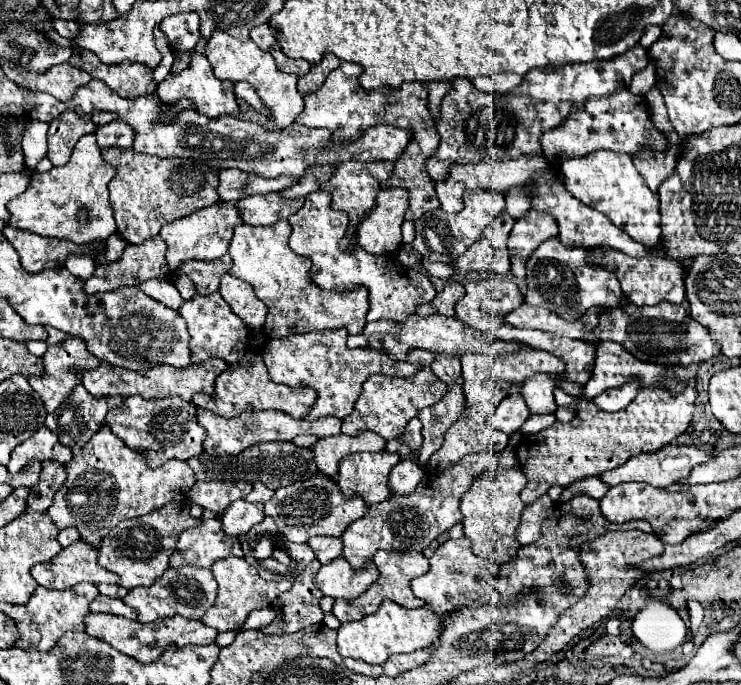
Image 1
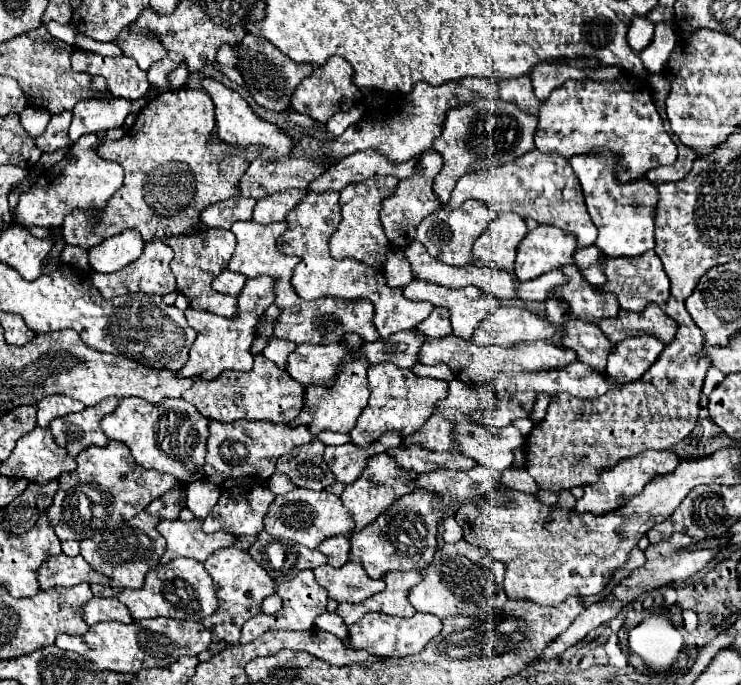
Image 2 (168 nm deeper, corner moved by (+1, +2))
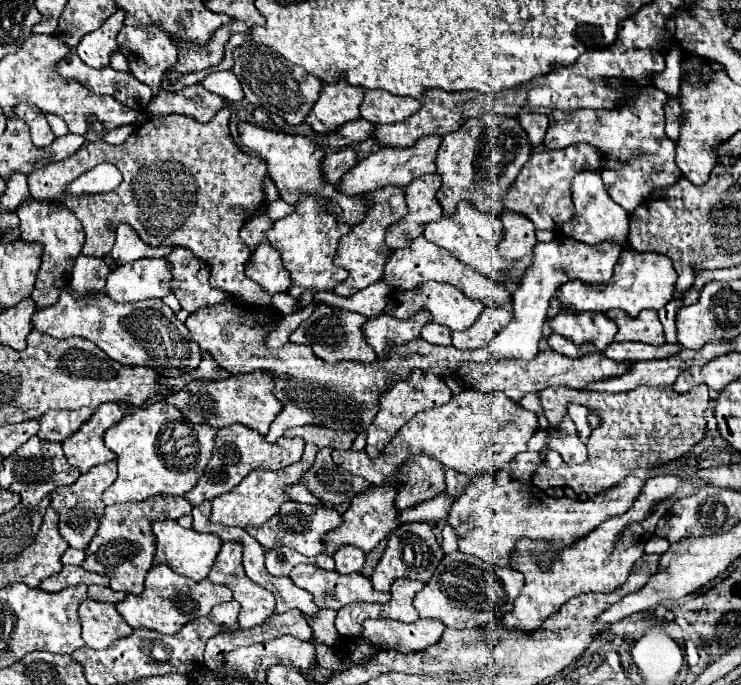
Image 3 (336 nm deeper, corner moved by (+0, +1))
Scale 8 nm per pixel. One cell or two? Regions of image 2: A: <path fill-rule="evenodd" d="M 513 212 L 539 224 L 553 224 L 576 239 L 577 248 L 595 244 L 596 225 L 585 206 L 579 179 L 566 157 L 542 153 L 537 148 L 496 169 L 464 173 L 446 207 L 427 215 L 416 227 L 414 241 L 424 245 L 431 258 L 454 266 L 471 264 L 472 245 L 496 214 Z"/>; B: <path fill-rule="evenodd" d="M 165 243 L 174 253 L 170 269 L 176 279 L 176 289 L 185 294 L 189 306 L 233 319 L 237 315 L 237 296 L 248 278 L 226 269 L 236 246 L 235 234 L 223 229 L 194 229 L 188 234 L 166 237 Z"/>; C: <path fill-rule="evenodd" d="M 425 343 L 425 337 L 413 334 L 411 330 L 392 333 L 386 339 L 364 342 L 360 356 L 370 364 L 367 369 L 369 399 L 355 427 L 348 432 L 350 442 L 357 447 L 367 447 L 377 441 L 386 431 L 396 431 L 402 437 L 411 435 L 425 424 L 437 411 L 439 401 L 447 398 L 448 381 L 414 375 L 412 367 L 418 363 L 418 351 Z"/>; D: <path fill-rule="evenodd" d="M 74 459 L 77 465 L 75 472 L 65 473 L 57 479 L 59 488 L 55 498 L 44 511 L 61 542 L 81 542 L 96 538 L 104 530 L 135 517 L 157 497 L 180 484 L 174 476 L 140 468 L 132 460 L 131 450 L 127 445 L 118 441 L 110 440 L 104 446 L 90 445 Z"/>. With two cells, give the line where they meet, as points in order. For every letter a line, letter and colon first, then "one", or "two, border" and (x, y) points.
A: two, border (444, 207), (454, 209), (465, 200), (477, 199), (496, 213)
B: two, border (225, 269), (211, 282), (211, 287), (218, 292), (236, 298)
C: two, border (370, 365), (388, 361), (396, 366), (411, 369)
D: one

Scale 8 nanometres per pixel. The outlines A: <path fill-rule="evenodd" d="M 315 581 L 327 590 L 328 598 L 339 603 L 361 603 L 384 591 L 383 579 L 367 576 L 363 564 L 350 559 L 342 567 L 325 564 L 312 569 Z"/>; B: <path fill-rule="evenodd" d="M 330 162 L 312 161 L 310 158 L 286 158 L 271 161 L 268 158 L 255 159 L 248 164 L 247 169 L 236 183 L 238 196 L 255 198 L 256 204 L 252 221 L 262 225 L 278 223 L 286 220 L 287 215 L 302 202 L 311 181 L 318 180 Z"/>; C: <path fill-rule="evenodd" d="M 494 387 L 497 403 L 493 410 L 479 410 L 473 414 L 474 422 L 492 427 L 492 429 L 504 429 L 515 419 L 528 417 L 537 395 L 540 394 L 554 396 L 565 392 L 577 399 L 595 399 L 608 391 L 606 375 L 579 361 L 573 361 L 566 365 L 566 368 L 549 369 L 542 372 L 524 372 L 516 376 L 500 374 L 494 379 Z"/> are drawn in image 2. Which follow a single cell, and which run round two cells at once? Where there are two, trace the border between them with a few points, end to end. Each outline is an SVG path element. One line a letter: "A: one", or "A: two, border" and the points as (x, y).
A: one
B: two, border (305, 192), (299, 188), (285, 188), (282, 191), (273, 192), (255, 199)
C: one

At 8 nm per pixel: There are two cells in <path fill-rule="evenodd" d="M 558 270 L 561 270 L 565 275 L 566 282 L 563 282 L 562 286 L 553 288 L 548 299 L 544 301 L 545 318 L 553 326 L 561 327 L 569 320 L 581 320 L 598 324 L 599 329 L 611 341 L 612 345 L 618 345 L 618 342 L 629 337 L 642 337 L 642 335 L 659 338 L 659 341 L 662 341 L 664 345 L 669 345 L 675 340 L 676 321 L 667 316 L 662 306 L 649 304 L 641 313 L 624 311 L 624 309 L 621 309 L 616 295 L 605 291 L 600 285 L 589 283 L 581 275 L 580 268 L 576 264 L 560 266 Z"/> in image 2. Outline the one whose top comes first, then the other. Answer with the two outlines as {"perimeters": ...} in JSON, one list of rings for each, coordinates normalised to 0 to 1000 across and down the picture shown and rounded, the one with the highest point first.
{"perimeters":[[[[769,385],[753,390],[760,401],[762,401],[764,412],[758,418],[746,420],[742,432],[735,442],[735,453],[738,469],[746,476],[760,476],[761,472],[771,467],[794,469],[807,473],[807,469],[814,464],[831,464],[838,453],[835,438],[827,428],[816,425],[812,418],[795,413],[787,401],[784,401],[783,391],[777,385]]],[[[876,444],[865,457],[838,451],[831,464],[814,464],[807,469],[808,480],[826,504],[849,492],[877,489],[889,493],[896,504],[911,496],[914,473],[900,461],[893,447]]]]}

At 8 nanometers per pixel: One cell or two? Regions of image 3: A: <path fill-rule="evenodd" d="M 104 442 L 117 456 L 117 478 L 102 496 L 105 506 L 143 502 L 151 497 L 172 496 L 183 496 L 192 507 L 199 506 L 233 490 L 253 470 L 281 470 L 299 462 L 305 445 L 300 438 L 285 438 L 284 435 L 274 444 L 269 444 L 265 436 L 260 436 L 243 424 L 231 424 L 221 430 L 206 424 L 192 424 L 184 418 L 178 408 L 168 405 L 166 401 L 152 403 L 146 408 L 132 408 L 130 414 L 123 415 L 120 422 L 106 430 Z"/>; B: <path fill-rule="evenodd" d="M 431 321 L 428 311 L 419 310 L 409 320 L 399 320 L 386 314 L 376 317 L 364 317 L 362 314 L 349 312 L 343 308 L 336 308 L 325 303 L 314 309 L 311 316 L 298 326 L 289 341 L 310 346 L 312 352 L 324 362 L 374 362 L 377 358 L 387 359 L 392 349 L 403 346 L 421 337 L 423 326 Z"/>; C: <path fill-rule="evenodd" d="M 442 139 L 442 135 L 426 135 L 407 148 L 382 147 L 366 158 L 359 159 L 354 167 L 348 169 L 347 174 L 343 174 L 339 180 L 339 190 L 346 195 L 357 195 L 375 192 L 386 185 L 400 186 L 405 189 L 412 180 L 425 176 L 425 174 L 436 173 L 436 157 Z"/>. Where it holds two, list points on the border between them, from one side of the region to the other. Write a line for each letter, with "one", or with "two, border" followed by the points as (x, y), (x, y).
A: two, border (218, 430), (211, 455), (202, 473), (188, 491), (182, 495)
B: two, border (367, 317), (362, 326), (362, 334), (377, 357)
C: one

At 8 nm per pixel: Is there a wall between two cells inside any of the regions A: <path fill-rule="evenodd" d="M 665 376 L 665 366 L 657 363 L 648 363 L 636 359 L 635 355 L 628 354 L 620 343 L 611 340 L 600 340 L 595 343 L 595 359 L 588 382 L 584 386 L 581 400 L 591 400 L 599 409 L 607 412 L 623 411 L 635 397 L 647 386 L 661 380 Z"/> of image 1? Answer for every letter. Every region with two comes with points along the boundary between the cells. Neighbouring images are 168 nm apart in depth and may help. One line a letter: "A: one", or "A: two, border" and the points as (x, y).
A: two, border (643, 385), (633, 377), (615, 387), (607, 388), (592, 401)

